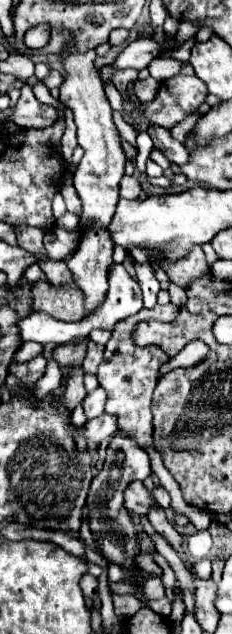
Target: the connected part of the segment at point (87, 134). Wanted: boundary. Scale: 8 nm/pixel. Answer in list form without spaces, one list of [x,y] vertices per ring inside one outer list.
[[[96,52],[86,54],[70,54],[64,56],[66,66],[66,80],[60,86],[60,102],[74,112],[74,122],[78,126],[78,144],[84,148],[84,156],[74,172],[74,188],[82,200],[82,214],[80,214],[80,242],[74,254],[68,258],[68,268],[74,274],[76,286],[86,296],[86,314],[94,310],[102,296],[106,294],[106,272],[112,264],[112,248],[114,242],[110,238],[108,224],[114,216],[118,204],[118,184],[124,176],[126,154],[122,150],[120,132],[112,120],[112,106],[106,98],[104,84],[94,70]]]

